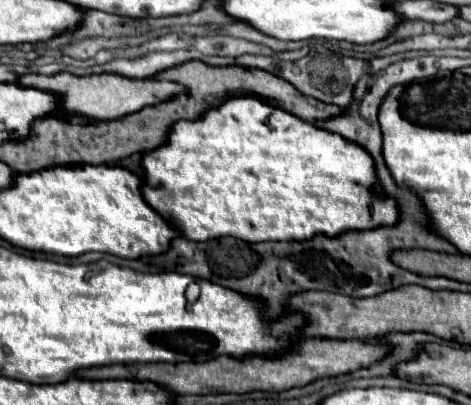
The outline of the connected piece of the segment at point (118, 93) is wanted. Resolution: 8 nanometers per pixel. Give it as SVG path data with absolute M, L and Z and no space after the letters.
M59 72L53 76L27 74L27 76L21 76L19 82L23 86L55 92L63 98L63 102L61 102L63 110L83 114L89 118L97 118L97 120L115 120L115 118L139 112L147 106L155 106L159 102L187 94L187 88L179 86L177 82L155 80L155 78L141 78L139 80L139 78L127 78L127 76L119 76L119 74L111 74L111 72L93 74L93 76L75 76L69 72Z

